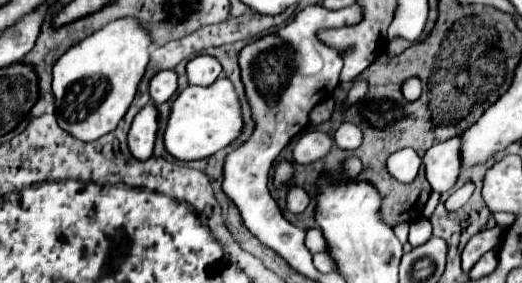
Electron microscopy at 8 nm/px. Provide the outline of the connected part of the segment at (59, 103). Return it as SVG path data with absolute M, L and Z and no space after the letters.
M120 18L64 52L54 64L52 80L58 126L86 144L112 132L136 94L150 60L150 50L152 40L148 32L136 20Z

